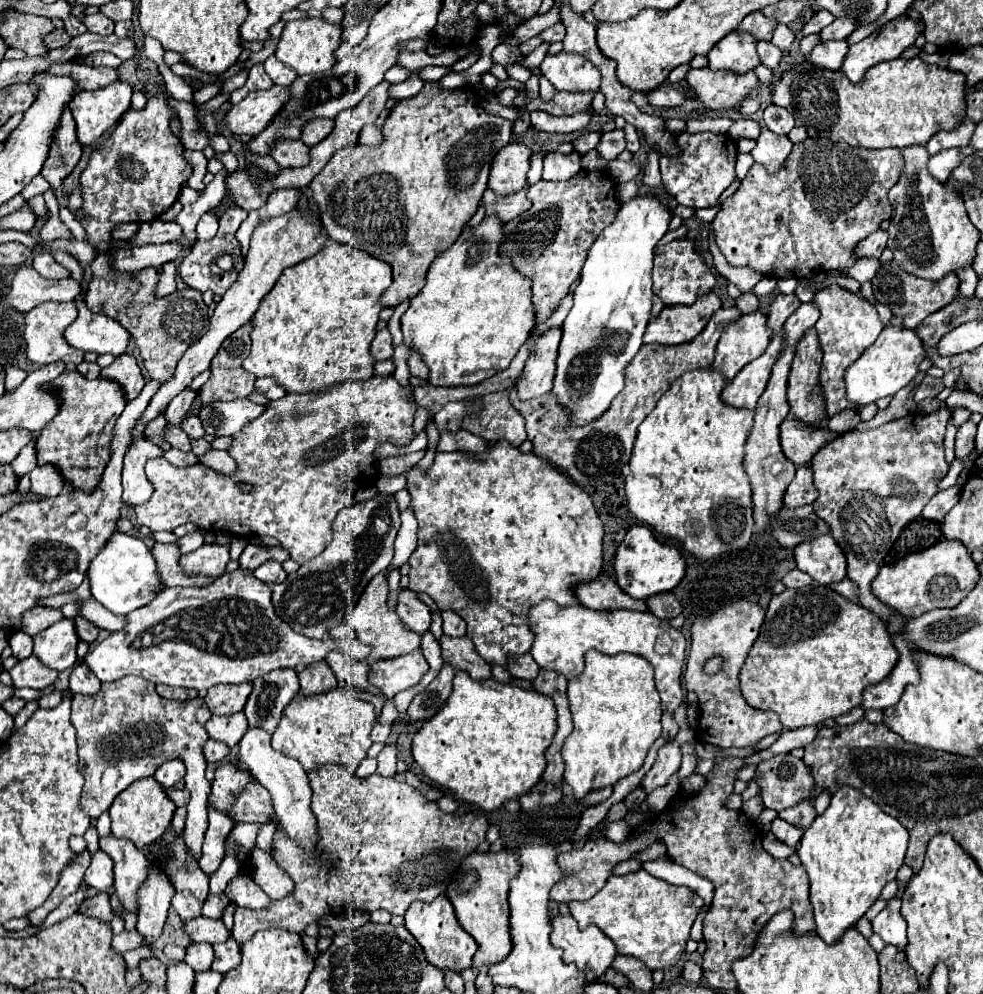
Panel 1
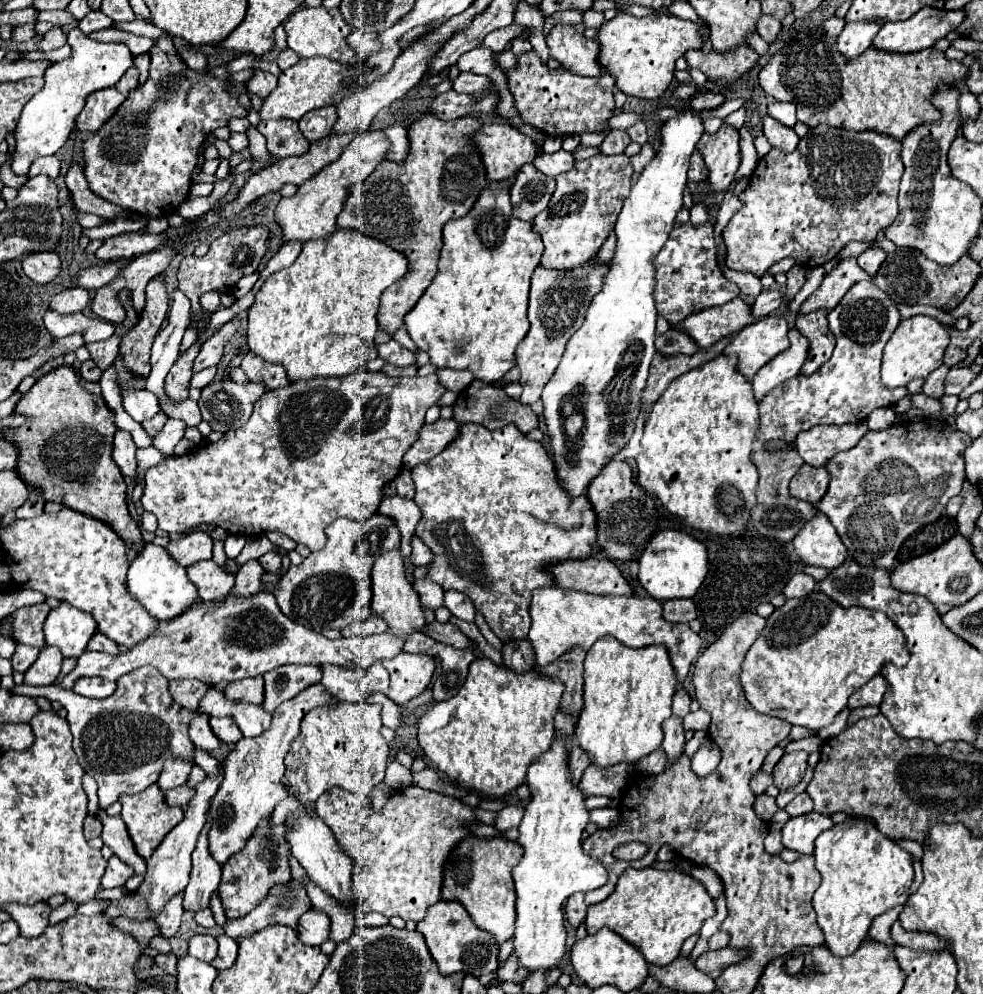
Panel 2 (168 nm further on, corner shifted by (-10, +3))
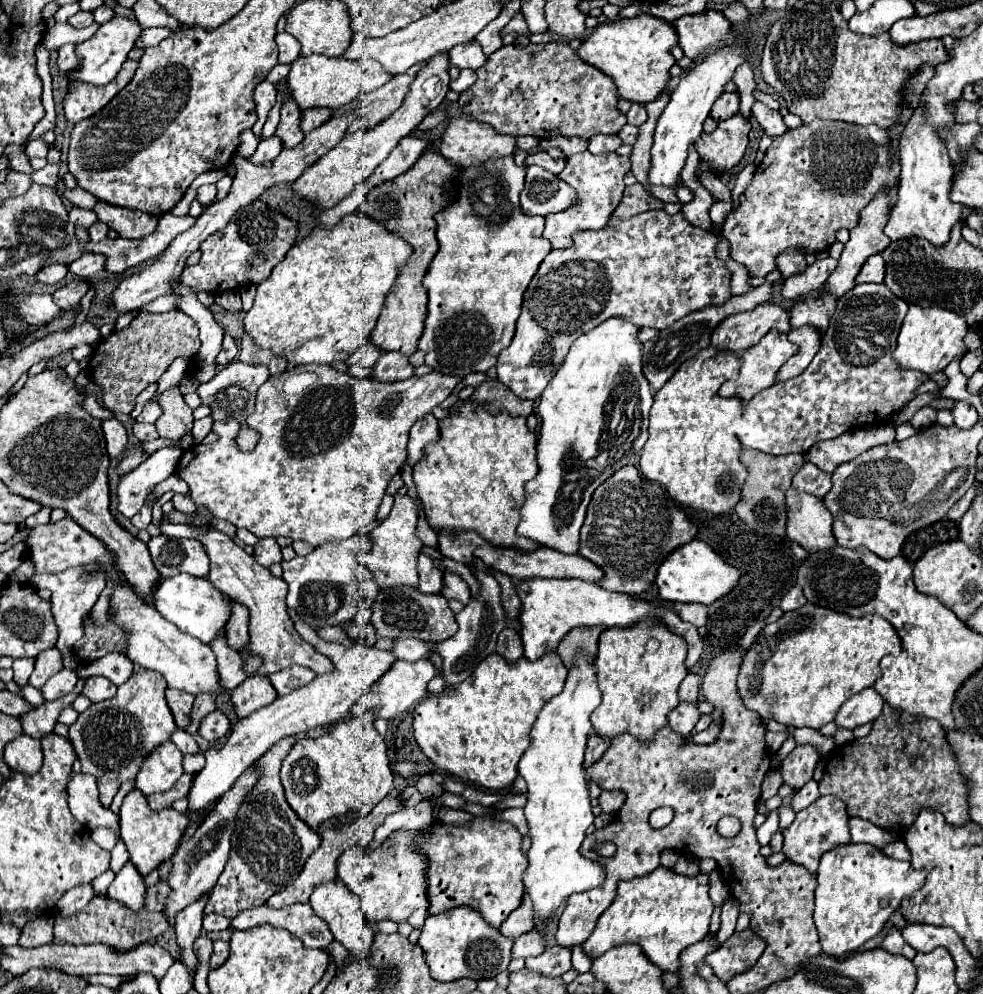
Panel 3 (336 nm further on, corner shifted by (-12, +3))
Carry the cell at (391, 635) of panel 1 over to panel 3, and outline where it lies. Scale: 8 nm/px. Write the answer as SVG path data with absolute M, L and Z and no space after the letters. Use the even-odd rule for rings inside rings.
M396 495L394 507L388 515L386 521L382 521L372 533L372 545L366 545L360 553L360 561L372 571L376 583L380 585L380 589L386 587L418 587L418 571L416 571L416 557L422 549L422 543L416 539L414 531L416 531L416 523L418 523L418 507L416 503L408 497L408 495Z

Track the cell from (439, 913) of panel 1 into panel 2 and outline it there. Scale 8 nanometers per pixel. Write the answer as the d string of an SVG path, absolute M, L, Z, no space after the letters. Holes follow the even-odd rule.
M438 901L426 917L418 923L416 927L426 941L426 947L436 961L438 969L442 975L452 975L452 973L466 973L466 975L486 975L486 973L496 973L498 969L498 945L496 939L482 931L480 927L474 925L470 919L468 911L454 901Z

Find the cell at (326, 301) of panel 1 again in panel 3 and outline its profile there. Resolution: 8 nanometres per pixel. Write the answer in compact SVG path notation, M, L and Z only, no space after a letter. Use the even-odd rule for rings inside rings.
M360 211L346 215L332 229L314 229L306 239L294 245L286 257L272 269L270 277L258 285L256 299L252 309L244 317L244 325L252 341L270 349L274 355L284 357L290 365L312 365L336 361L346 361L356 353L368 339L378 321L378 315L384 307L384 297L398 279L400 267L408 263L412 247L390 231L384 231L382 225Z

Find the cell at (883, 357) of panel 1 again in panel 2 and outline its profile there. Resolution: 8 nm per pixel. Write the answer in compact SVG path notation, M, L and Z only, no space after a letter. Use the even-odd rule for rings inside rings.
M916 315L910 319L902 319L896 327L892 339L886 345L882 357L882 383L886 387L902 387L908 385L916 377L926 377L938 365L942 365L944 351L950 343L950 333L946 325L928 315Z

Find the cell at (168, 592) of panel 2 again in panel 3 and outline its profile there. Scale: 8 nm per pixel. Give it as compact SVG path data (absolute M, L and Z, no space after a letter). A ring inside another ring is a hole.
M174 575L172 579L160 577L152 591L152 605L164 619L172 621L180 631L198 637L202 643L212 641L212 637L226 625L232 609L232 601L224 601L222 593L212 587L208 579L194 575Z

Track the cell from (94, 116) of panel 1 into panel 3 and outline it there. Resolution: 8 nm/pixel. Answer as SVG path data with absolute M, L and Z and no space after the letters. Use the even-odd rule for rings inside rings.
M128 59L124 63L124 67L120 69L118 77L112 83L102 85L102 87L88 85L88 83L70 83L68 95L64 99L66 119L70 123L80 123L88 117L92 117L92 113L106 107L118 95L118 91L122 91L126 87L126 83L132 79L136 67L138 67L138 61Z

